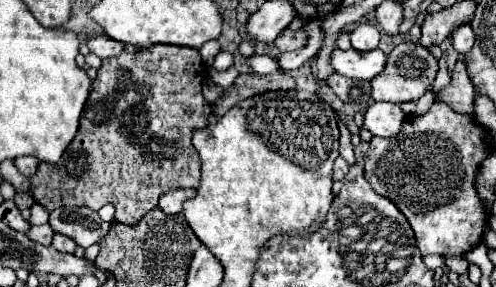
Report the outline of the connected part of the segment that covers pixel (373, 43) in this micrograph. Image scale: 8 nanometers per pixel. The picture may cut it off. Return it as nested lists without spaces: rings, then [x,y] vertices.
[[[362,23],[350,33],[350,41],[352,41],[352,49],[358,49],[358,51],[376,49],[380,43],[380,29],[376,25]]]

